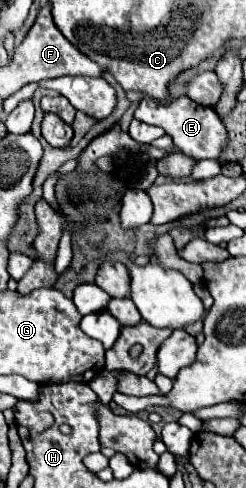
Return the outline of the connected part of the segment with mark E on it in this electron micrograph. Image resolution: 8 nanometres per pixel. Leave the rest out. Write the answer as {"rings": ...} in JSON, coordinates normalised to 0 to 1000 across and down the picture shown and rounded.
{"rings":[[[589,199],[549,227],[549,244],[581,248],[581,252],[646,256],[654,264],[671,264],[671,273],[695,277],[711,301],[728,301],[728,309],[776,326],[866,326],[874,330],[898,322],[898,314],[915,309],[915,301],[931,293],[931,273],[923,273],[907,248],[890,248],[890,240],[874,240],[874,223],[825,219],[793,207],[776,207],[768,199],[728,199],[687,211],[638,211],[614,199]]]}

